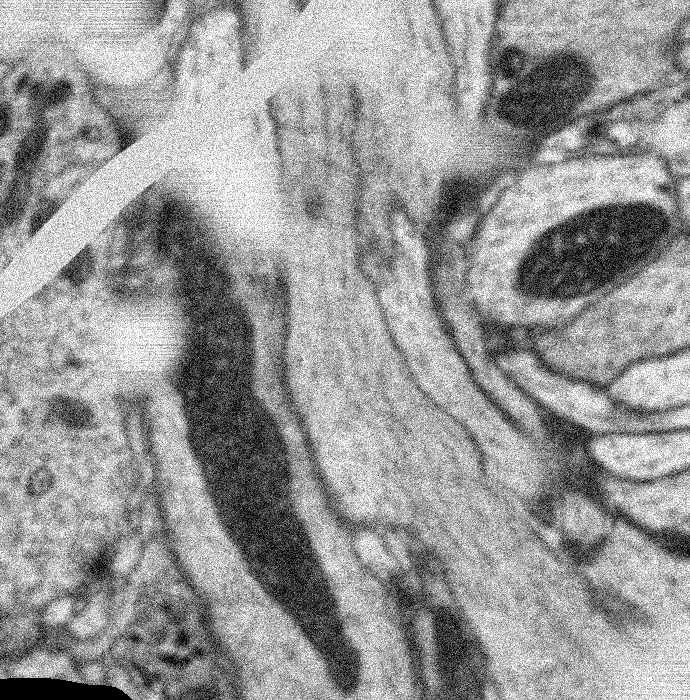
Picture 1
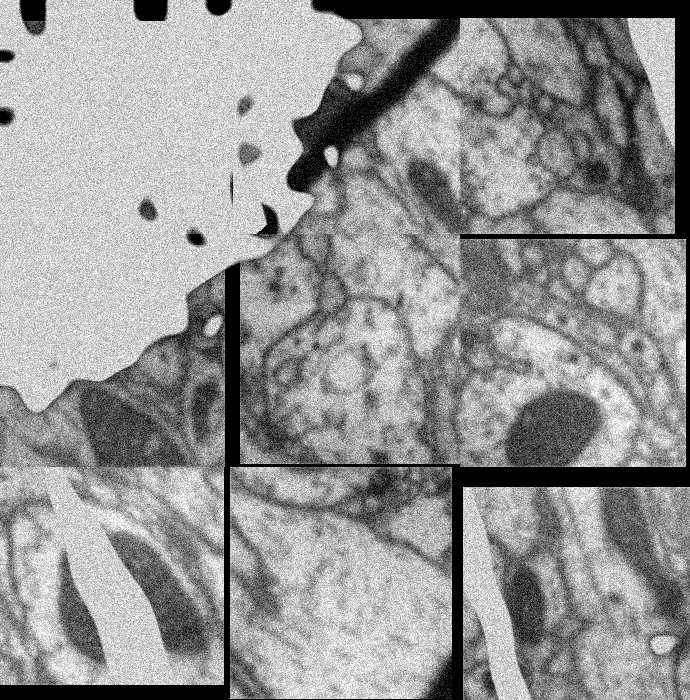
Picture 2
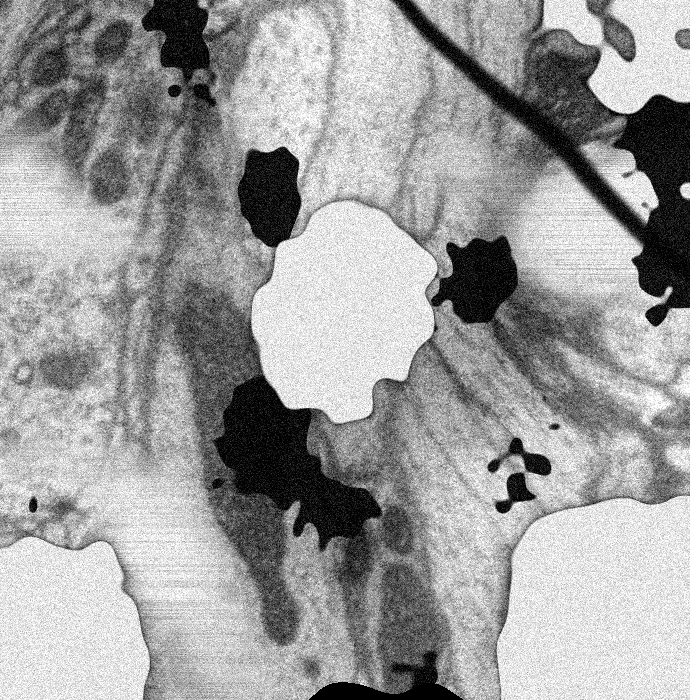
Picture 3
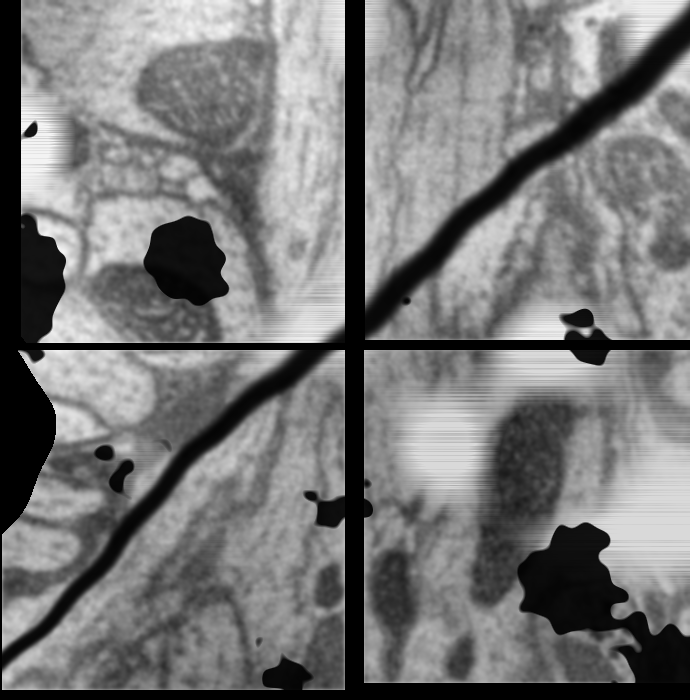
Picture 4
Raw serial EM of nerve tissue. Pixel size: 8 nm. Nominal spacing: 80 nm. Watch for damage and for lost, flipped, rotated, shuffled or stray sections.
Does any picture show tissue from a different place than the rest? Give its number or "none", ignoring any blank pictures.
2

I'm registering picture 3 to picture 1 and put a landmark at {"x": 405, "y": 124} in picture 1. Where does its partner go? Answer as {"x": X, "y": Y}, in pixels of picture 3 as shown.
{"x": 463, "y": 92}

